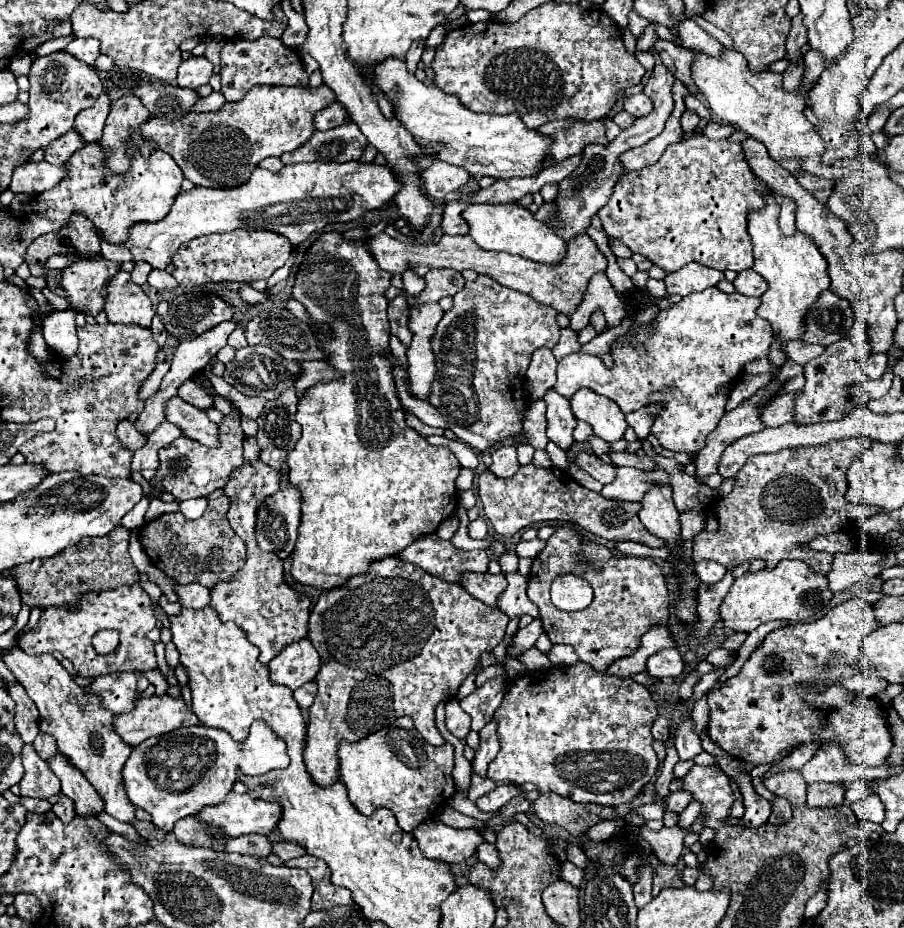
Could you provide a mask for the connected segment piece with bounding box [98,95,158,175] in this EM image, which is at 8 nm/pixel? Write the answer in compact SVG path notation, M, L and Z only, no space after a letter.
M124 95L124 97L112 101L110 113L108 113L104 127L104 135L102 135L102 139L98 141L98 145L100 145L100 149L102 149L102 153L104 153L104 157L106 157L106 163L104 163L104 165L110 169L110 173L126 175L126 173L128 173L128 167L130 167L130 163L132 163L132 155L134 155L136 151L140 151L140 145L132 139L132 131L142 139L142 143L144 143L150 151L156 151L156 149L158 149L156 143L148 143L148 139L144 139L144 137L140 135L140 125L146 123L148 119L150 119L150 111L140 103L140 99L136 99L136 95Z

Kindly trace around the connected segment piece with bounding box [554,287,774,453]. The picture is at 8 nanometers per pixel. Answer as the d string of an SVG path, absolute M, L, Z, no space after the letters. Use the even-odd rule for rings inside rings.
M716 287L686 295L680 303L672 305L668 311L658 313L658 317L654 319L654 335L648 335L646 327L640 327L636 339L620 337L612 347L614 367L608 369L602 361L592 361L592 355L588 353L570 353L564 359L560 359L558 381L554 389L570 399L580 387L588 387L616 401L624 413L636 411L650 403L662 403L664 409L654 419L652 435L656 435L656 439L664 449L698 453L704 447L704 439L708 437L708 433L714 431L720 417L724 415L724 405L728 395L720 395L718 387L736 381L748 363L768 357L774 333L770 323L756 315L758 305L760 305L758 297L746 297L740 293L726 295Z

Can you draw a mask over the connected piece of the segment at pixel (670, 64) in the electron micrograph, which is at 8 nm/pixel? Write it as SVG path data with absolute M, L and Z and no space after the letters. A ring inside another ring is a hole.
M656 39L652 49L662 57L662 63L674 73L676 79L684 81L690 89L690 93L698 93L694 83L692 83L692 77L690 77L690 65L692 65L692 53L684 47L676 47L676 43L672 41L666 41L666 39Z

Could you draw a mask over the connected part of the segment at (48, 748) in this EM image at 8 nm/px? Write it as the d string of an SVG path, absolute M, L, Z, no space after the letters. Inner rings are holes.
M40 731L38 733L38 737L34 739L34 749L38 751L38 755L42 757L42 759L50 759L52 755L56 755L56 741L52 739L52 735L48 735L48 733L44 733L44 731Z

